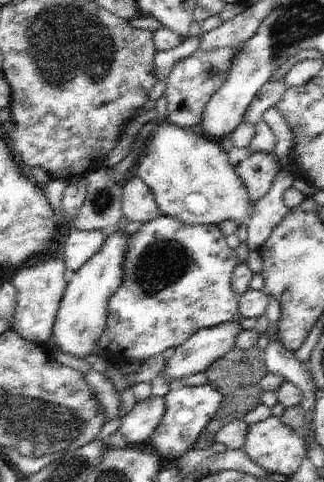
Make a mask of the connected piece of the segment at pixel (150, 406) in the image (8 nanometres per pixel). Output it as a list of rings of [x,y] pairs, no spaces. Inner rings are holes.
[[[151,396],[140,402],[137,408],[125,417],[119,432],[127,436],[132,445],[153,439],[163,419],[167,416],[167,403],[165,396]]]

